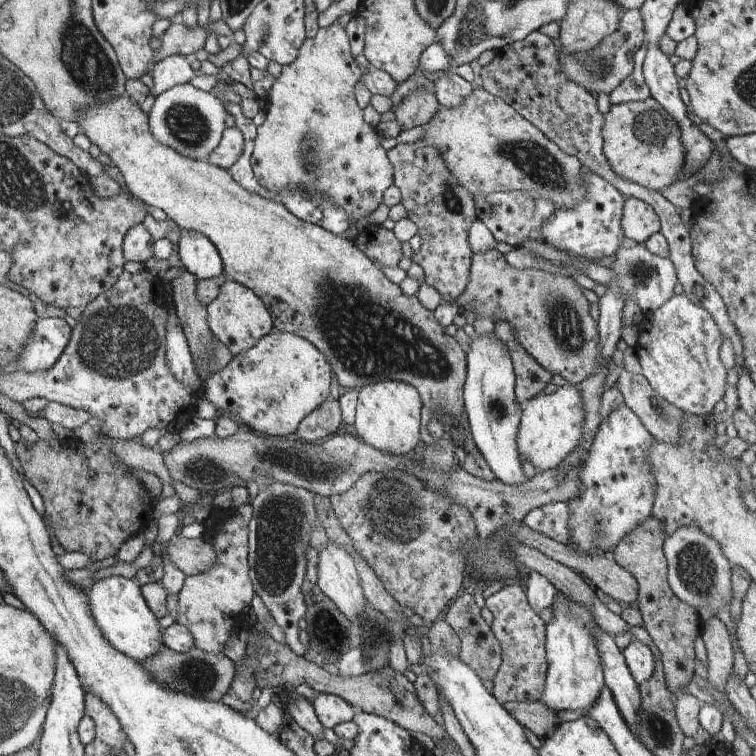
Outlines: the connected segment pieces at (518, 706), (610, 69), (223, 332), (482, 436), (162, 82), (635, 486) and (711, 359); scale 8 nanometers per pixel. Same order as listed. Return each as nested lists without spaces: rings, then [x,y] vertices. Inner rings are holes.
[[[540,701],[506,702],[502,707],[522,726],[530,729],[538,738],[550,738],[560,726],[558,711],[550,710]]]
[[[640,9],[625,11],[620,19],[617,31],[613,32],[606,39],[592,50],[577,52],[576,54],[564,54],[558,48],[560,56],[557,56],[560,70],[566,74],[566,78],[574,80],[588,90],[590,93],[606,92],[609,94],[625,78],[632,74],[634,68],[634,54],[640,48],[644,40],[644,22]]]
[[[230,278],[228,282],[222,284],[216,300],[208,304],[207,314],[208,326],[215,335],[215,339],[219,339],[233,356],[249,351],[258,340],[276,328],[273,316],[261,297],[253,289],[246,288],[246,285],[238,284]]]
[[[494,334],[477,336],[468,346],[469,375],[466,376],[465,412],[468,415],[470,432],[474,444],[484,456],[496,479],[504,484],[524,484],[528,480],[522,472],[521,455],[518,452],[517,436],[520,430],[520,416],[524,411],[518,404],[516,393],[516,367],[512,353],[506,344]]]
[[[177,54],[157,62],[151,74],[153,87],[150,88],[150,94],[156,98],[172,86],[188,83],[194,78],[197,72],[190,67],[188,60],[187,56]]]
[[[625,403],[601,420],[579,468],[580,496],[568,500],[570,518],[567,529],[570,542],[566,546],[572,552],[592,552],[592,557],[597,554],[611,556],[630,530],[652,517],[656,498],[656,478],[648,462],[652,439],[648,429]]]
[[[685,294],[674,295],[666,300],[656,312],[645,315],[640,324],[640,335],[634,347],[642,367],[642,375],[660,396],[684,413],[696,416],[708,416],[714,406],[724,396],[728,368],[720,360],[722,332],[714,322],[712,315],[703,307],[693,302]]]

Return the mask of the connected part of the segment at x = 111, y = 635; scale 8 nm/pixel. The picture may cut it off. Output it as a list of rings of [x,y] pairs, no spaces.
[[[101,574],[94,586],[86,591],[90,598],[90,608],[93,609],[98,628],[109,638],[110,644],[118,651],[135,660],[150,660],[158,656],[158,652],[168,650],[165,642],[165,629],[160,628],[154,612],[148,608],[140,586],[131,579],[122,576],[106,577]]]

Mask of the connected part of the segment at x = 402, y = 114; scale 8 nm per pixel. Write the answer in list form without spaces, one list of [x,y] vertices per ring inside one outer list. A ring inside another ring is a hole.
[[[422,88],[410,96],[405,96],[397,105],[395,120],[403,130],[409,130],[414,126],[425,125],[434,116],[438,107],[436,95]]]

